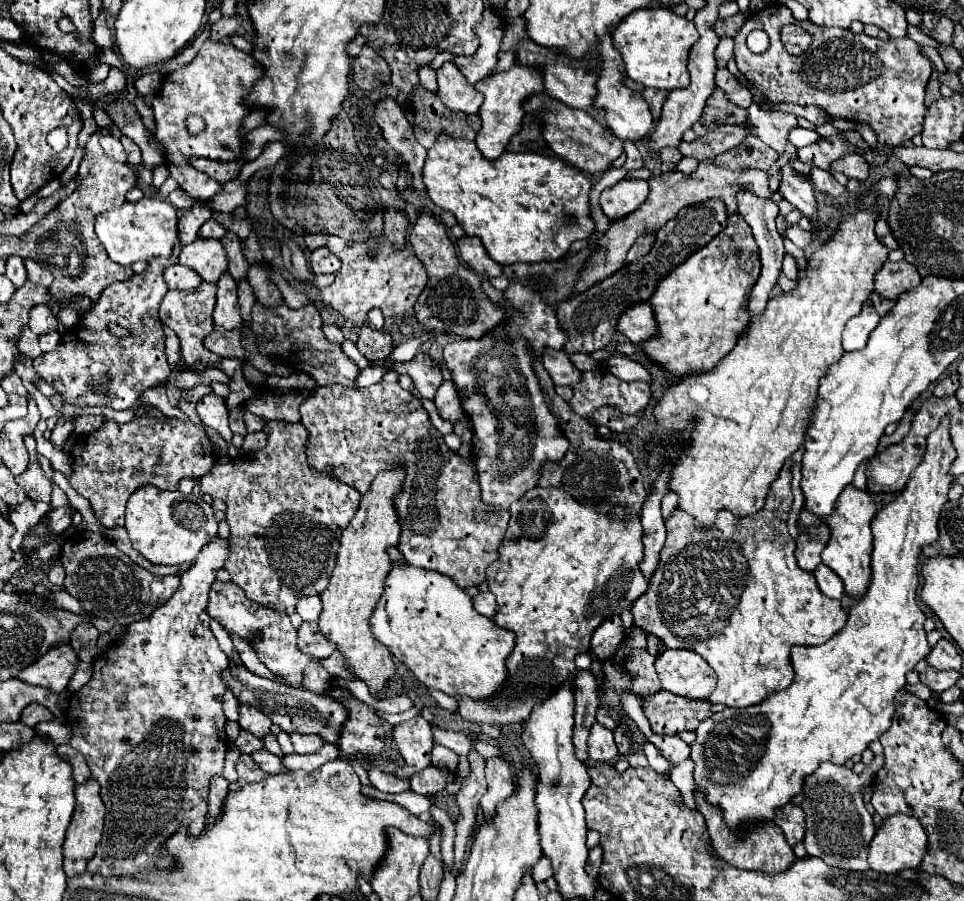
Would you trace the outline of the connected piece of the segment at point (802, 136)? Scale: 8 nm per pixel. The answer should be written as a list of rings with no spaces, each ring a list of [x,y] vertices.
[[[794,127],[790,133],[788,133],[788,141],[794,145],[794,147],[804,147],[804,145],[812,145],[820,139],[820,135],[812,129],[804,129],[804,127]]]

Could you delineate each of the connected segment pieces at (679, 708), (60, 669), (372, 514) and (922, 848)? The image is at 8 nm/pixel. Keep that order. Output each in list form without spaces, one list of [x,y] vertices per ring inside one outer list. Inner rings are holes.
[[[654,693],[644,705],[650,727],[658,735],[676,735],[680,731],[694,731],[698,723],[712,717],[710,701],[686,701],[674,693]]]
[[[60,645],[58,649],[50,649],[46,655],[42,655],[36,663],[22,669],[18,679],[30,685],[54,689],[54,693],[62,693],[76,669],[76,663],[76,651],[70,645]]]
[[[396,465],[392,471],[380,471],[372,481],[368,493],[362,495],[360,509],[352,517],[346,529],[342,529],[340,549],[334,573],[330,577],[330,585],[320,595],[322,613],[318,619],[320,631],[328,635],[336,643],[336,649],[346,657],[354,675],[368,683],[370,693],[382,689],[382,685],[394,675],[396,667],[392,661],[392,653],[382,645],[374,633],[370,633],[370,613],[374,605],[378,605],[378,597],[382,595],[384,581],[392,569],[392,561],[388,557],[388,547],[396,547],[400,543],[400,521],[398,511],[394,509],[394,497],[402,491],[406,479],[404,465]]]
[[[894,813],[894,817],[886,817],[882,825],[876,829],[876,835],[870,843],[868,865],[878,873],[896,873],[900,869],[918,869],[920,861],[926,853],[926,831],[916,817]]]

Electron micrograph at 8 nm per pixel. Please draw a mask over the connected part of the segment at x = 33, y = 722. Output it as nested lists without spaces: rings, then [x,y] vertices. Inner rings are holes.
[[[30,703],[24,711],[22,711],[22,717],[20,717],[20,723],[28,725],[28,727],[36,727],[38,723],[42,721],[52,721],[54,715],[50,713],[50,709],[46,709],[44,705],[38,705],[38,703]]]

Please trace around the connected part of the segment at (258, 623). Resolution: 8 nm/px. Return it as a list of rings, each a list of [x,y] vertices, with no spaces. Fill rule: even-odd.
[[[214,581],[212,589],[210,589],[210,601],[206,607],[206,613],[216,619],[230,635],[238,635],[242,637],[258,655],[258,659],[276,675],[280,675],[288,685],[292,687],[300,687],[302,683],[302,671],[304,667],[314,661],[310,655],[302,653],[298,649],[296,643],[296,629],[290,623],[290,617],[284,613],[278,613],[276,609],[268,609],[266,605],[258,605],[250,599],[246,599],[246,593],[242,593],[242,589],[238,585],[234,585],[232,581],[222,583],[222,581]],[[254,633],[258,633],[260,641],[252,641],[250,637],[254,637]]]

